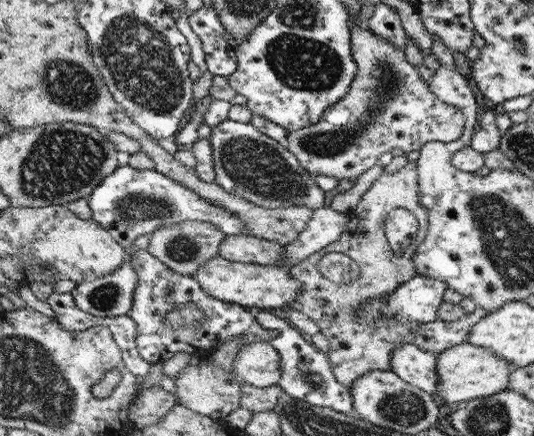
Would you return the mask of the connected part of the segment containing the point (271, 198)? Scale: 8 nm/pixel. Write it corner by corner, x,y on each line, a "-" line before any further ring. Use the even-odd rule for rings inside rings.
229,119
224,120
211,128
211,136
209,136
208,140
212,148
216,174
214,182
224,187
226,191
243,197
249,202
254,202
257,206
270,209
306,206
316,211
324,206
325,191
321,189
320,181
300,165
296,155
284,143
277,142
275,139
269,138
268,135
261,134
251,122
242,123

